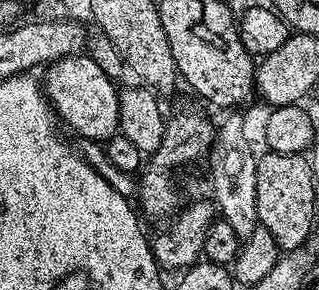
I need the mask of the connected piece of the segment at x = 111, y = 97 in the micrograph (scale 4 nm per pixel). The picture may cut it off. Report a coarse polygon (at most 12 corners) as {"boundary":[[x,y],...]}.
{"boundary":[[89,53],[45,67],[55,114],[82,138],[119,133],[120,93]]}

